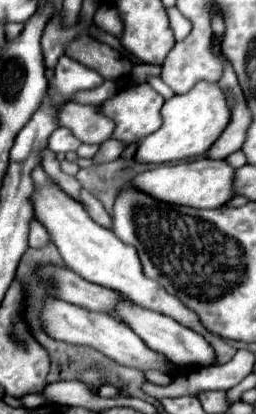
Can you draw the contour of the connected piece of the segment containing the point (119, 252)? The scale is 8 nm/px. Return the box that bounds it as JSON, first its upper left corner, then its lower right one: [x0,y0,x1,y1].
[31,167,235,363]

